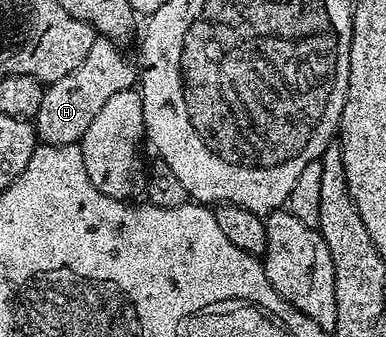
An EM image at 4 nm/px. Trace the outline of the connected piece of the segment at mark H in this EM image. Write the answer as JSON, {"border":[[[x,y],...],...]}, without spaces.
{"border":[[[97,37],[94,45],[90,45],[90,53],[86,53],[86,61],[82,61],[82,65],[78,65],[78,69],[74,69],[74,73],[66,73],[66,77],[45,86],[42,105],[38,105],[38,113],[34,120],[36,138],[41,144],[49,143],[55,147],[63,143],[79,144],[91,121],[101,112],[102,105],[105,105],[114,93],[130,90],[137,86],[137,68],[134,63],[132,67],[131,61],[116,47],[119,46],[113,40]]]}

